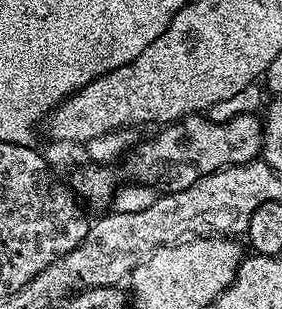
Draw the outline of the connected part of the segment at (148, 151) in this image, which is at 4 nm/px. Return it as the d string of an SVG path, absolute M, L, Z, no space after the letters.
M253 113L239 114L229 122L213 122L205 115L182 117L179 121L166 124L162 129L165 129L162 133L155 134L146 145L141 147L139 145L124 158L125 169L134 182L152 185L161 191L174 193L186 189L191 187L191 183L203 179L203 175L211 175L215 171L226 169L228 165L242 165L248 161L256 161L261 152L263 121L260 116Z

